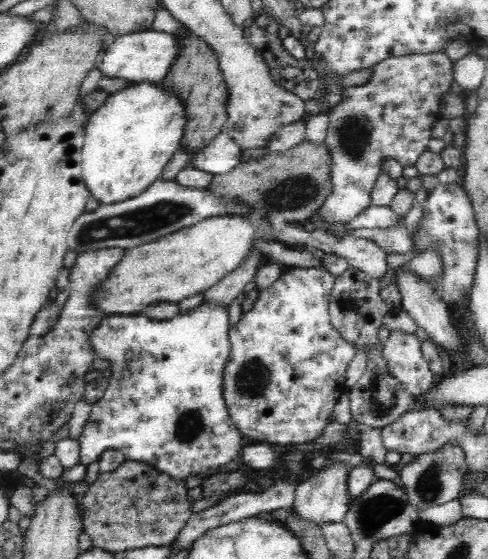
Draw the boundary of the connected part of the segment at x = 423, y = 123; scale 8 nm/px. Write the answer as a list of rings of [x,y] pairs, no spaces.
[[[443,52],[411,54],[400,58],[387,58],[373,66],[368,82],[345,88],[342,102],[329,113],[329,127],[324,141],[331,154],[331,177],[333,189],[325,204],[315,215],[325,225],[345,227],[353,218],[359,217],[372,204],[372,189],[379,177],[384,158],[396,159],[402,166],[415,165],[417,158],[428,147],[431,127],[442,116],[441,98],[450,91],[453,81],[453,62]]]

